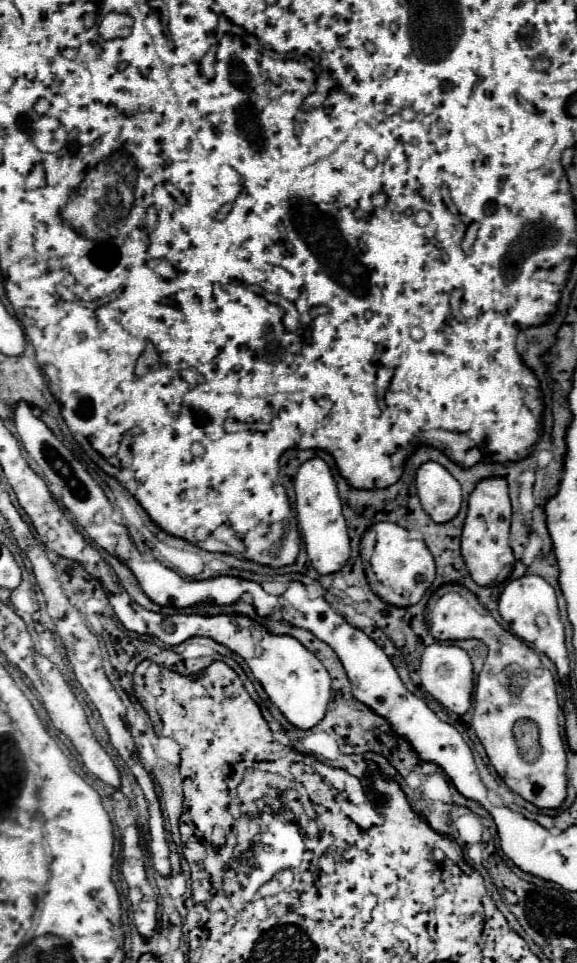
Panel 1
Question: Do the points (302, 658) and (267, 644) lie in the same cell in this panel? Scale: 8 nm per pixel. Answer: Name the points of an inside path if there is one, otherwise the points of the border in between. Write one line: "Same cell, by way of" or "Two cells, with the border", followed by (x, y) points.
Same cell, by way of (285, 651)

